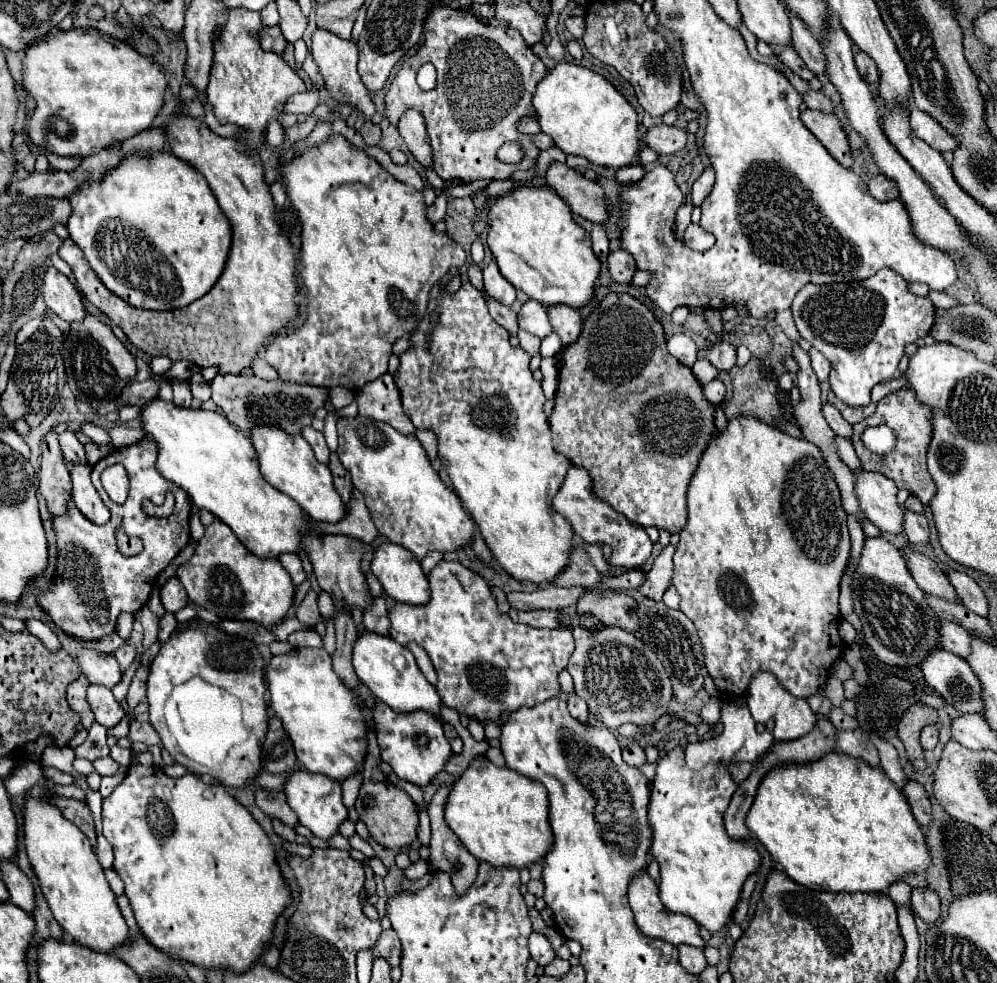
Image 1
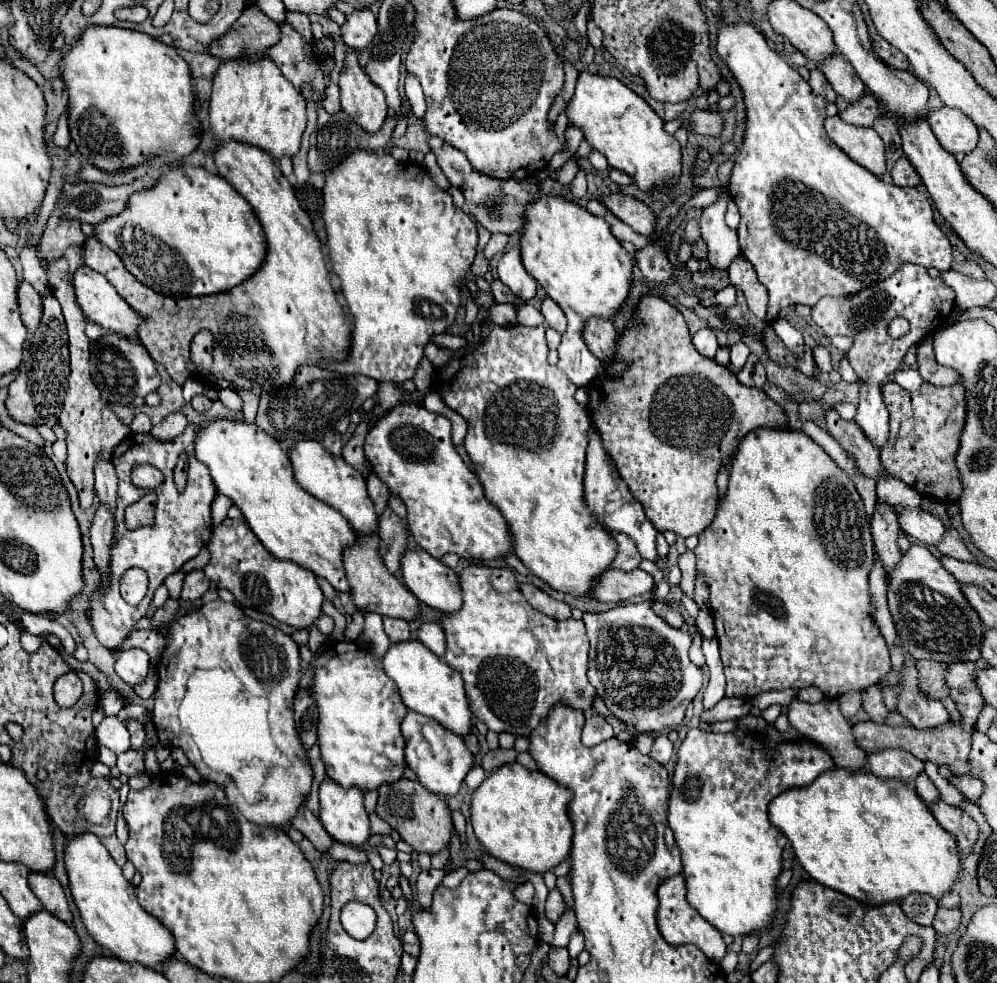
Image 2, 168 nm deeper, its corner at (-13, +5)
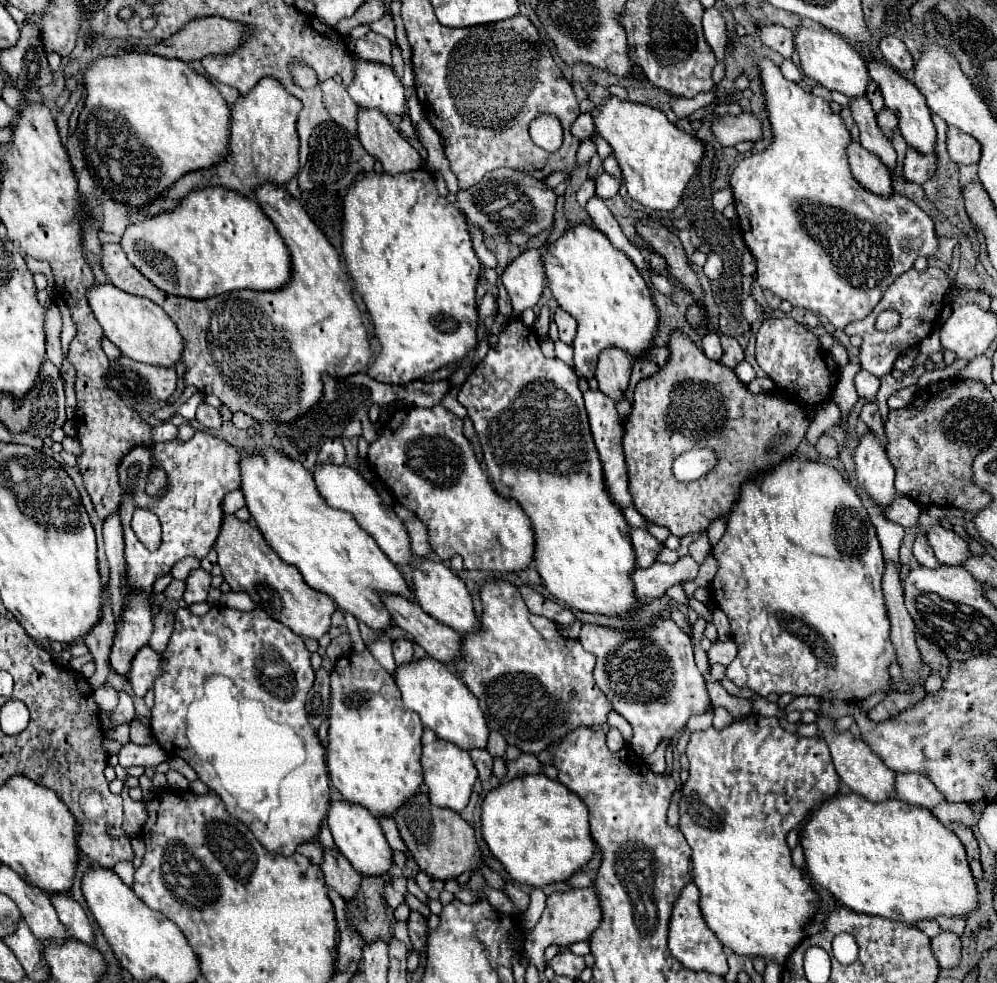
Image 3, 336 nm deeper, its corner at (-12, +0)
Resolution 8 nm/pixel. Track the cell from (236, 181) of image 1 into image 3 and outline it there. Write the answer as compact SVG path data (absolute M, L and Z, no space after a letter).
M262 184L256 196L262 210L278 228L286 246L292 254L292 280L286 288L276 292L256 292L256 290L234 290L232 298L226 294L218 294L206 300L192 300L182 296L170 296L158 290L134 264L126 258L126 252L120 244L104 244L102 246L102 268L108 280L122 288L124 292L146 296L158 306L166 310L166 314L176 322L178 330L182 330L186 348L182 354L182 362L186 364L186 382L194 384L202 394L214 394L222 400L230 412L244 412L258 422L294 422L296 418L310 412L324 394L324 376L346 378L358 372L366 372L372 360L370 336L362 322L362 312L354 300L354 288L350 286L350 278L340 264L338 250L328 242L322 230L312 222L308 212L302 208L298 200L294 200L284 188L274 188L272 184Z

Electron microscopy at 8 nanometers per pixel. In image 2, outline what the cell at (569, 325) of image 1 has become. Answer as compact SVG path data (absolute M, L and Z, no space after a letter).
M591 317L583 325L583 339L585 339L587 347L595 353L597 359L607 361L615 351L617 331L609 319Z

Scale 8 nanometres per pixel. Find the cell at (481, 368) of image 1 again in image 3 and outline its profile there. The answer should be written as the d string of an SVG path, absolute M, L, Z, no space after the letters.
M514 318L497 336L489 338L485 358L474 368L458 392L458 402L466 406L468 416L480 436L484 464L494 488L520 502L536 534L534 566L540 572L548 592L580 612L628 618L638 610L632 572L636 554L630 540L630 526L606 492L602 460L592 440L582 392L574 370L558 358L546 358L534 340L531 327Z

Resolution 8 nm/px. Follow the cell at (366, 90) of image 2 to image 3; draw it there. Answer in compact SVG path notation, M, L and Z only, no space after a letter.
M358 110L358 138L364 150L382 162L386 174L410 172L424 166L418 150L378 110Z

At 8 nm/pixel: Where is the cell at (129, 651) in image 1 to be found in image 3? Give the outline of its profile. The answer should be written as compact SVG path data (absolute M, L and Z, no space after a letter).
M172 580L170 586L166 588L166 598L168 600L180 600L184 594L184 588L186 588L184 580Z

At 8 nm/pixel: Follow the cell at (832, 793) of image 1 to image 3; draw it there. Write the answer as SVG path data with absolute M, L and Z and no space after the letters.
M852 792L834 796L810 812L810 818L800 834L800 844L806 856L808 876L816 884L830 890L846 908L858 914L916 924L922 920L936 920L938 916L966 918L966 914L974 912L978 906L978 890L962 842L926 808L906 804L896 798L868 802Z

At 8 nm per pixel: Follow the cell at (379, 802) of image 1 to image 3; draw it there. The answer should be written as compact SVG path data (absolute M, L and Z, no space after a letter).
M416 794L412 800L408 800L394 814L394 820L412 858L430 878L452 880L464 872L476 872L484 866L482 852L474 838L474 828L466 820L462 820L460 814L448 808L432 806L424 794Z

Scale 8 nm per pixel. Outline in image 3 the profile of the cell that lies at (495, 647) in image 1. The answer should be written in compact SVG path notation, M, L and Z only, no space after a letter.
M494 580L484 584L480 590L484 604L482 612L482 630L470 632L464 638L462 654L456 660L456 672L466 682L468 690L480 700L480 708L488 720L488 726L500 732L510 746L520 748L522 752L538 754L548 750L552 744L558 744L566 738L568 732L586 726L600 726L606 722L608 712L612 710L610 700L596 686L592 678L594 656L582 648L578 640L564 638L556 624L540 618L540 630L534 624L534 614L526 608L520 592L506 580Z

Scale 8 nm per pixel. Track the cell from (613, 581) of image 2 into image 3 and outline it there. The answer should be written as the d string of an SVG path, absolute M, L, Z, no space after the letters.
M684 556L676 564L654 562L646 570L636 568L632 580L636 586L638 604L650 604L652 600L662 598L670 586L680 584L682 580L692 580L696 578L696 574L698 564L692 560L692 556Z

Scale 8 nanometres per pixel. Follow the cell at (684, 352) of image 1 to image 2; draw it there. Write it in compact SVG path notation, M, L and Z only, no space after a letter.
M699 329L699 331L693 335L693 345L695 345L695 349L697 349L703 357L709 357L709 359L713 359L713 357L715 357L715 351L719 349L717 339L715 339L715 333L713 333L711 329Z

